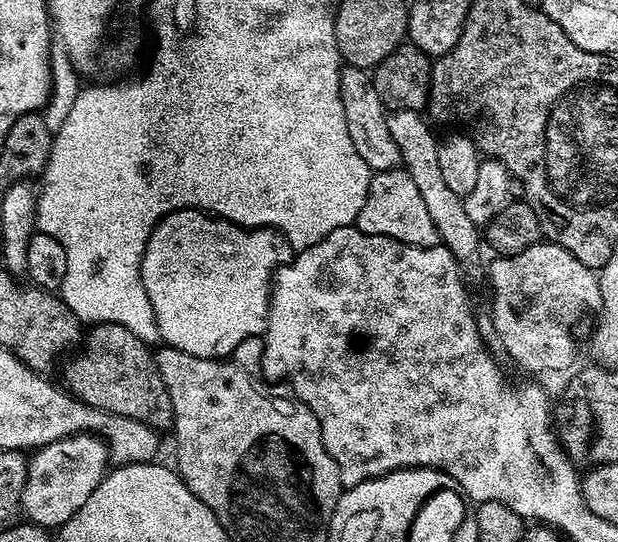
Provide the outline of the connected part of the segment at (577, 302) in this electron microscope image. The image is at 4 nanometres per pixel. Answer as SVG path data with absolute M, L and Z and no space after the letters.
M549 241L492 261L492 323L505 351L518 366L532 373L568 368L574 359L574 325L585 311L596 313L602 308L595 270Z

